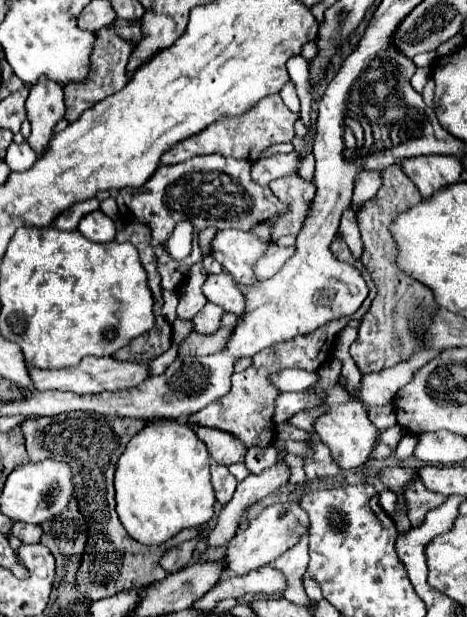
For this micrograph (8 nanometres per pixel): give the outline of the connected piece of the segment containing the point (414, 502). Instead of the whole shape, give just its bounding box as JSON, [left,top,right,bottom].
[405,478,445,526]

